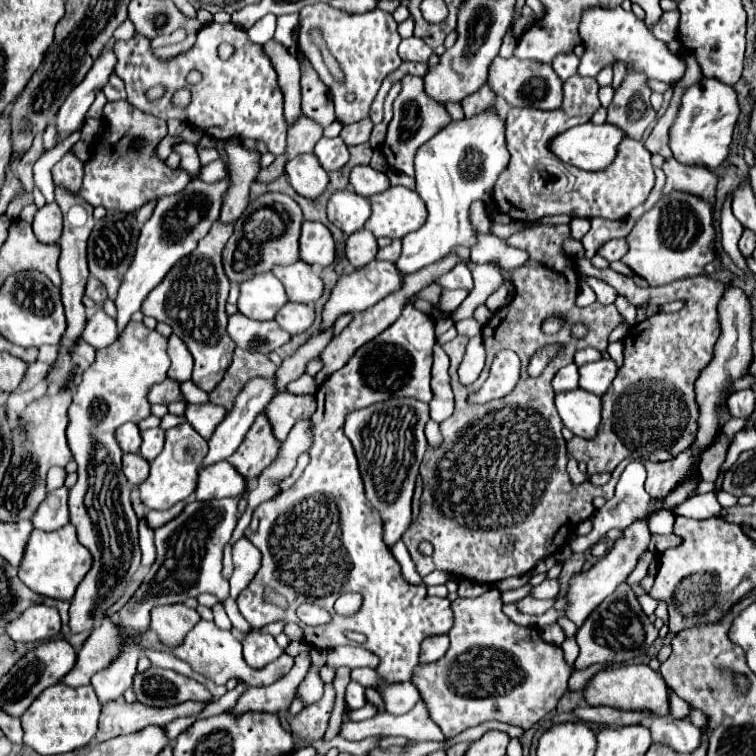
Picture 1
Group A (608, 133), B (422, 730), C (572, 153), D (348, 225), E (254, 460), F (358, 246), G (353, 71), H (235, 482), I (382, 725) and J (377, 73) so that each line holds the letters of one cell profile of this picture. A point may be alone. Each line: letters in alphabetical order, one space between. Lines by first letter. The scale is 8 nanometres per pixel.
A C
B I
D
E
F
G J
H

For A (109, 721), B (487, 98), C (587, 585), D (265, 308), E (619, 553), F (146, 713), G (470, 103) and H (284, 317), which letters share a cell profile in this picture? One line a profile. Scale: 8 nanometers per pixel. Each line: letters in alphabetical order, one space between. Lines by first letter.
A F
B G
C E
D
H

